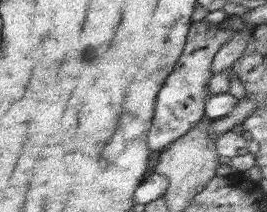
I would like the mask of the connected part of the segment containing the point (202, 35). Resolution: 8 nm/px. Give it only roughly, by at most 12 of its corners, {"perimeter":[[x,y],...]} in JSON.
{"perimeter":[[192,22],[174,71],[156,94],[151,151],[204,116],[216,52],[235,36]]}

